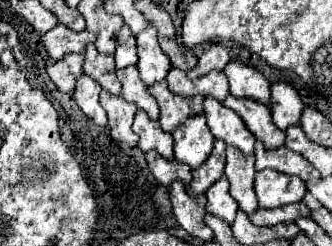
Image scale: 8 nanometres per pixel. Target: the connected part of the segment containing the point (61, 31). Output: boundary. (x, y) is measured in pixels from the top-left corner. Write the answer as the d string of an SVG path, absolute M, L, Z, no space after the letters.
M57 24L55 28L51 28L49 32L45 32L41 36L41 42L43 42L47 54L53 60L57 60L57 58L63 58L67 52L79 52L79 54L83 54L85 46L89 42L95 42L95 38L97 38L97 34L93 34L93 32L87 32L87 30L73 32L67 26Z

